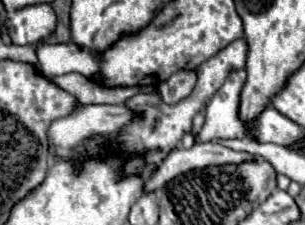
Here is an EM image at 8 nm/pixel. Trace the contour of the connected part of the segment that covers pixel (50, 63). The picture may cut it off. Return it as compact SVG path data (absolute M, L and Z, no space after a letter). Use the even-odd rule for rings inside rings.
M38 42L36 56L46 76L62 76L68 72L78 72L82 76L94 76L100 70L94 56L74 42L66 42L66 44Z

